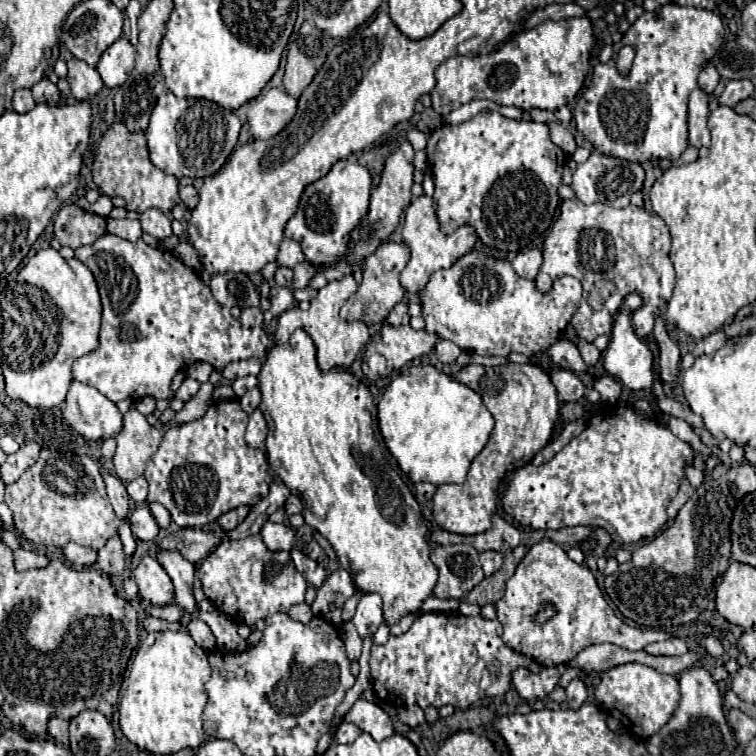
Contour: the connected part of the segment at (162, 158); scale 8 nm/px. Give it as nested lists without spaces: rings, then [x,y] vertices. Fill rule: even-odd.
[[[173,93],[159,97],[145,131],[151,161],[175,177],[207,177],[221,169],[231,155],[241,121],[227,109],[207,99],[177,99]]]

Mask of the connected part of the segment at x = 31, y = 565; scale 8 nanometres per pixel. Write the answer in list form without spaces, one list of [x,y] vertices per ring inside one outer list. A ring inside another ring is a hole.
[[[17,549],[15,551],[15,569],[17,571],[25,571],[25,569],[35,569],[35,567],[47,567],[49,565],[49,557],[35,553],[35,551],[27,551],[27,549]]]

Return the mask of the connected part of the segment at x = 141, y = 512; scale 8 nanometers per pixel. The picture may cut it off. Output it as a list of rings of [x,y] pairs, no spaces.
[[[137,507],[131,517],[131,531],[137,539],[141,541],[155,541],[159,535],[159,525],[153,517],[153,513],[149,511],[149,507]]]

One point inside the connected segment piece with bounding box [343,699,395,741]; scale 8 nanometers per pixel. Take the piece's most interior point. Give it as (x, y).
(367, 716)

